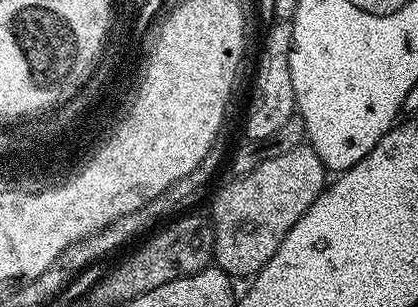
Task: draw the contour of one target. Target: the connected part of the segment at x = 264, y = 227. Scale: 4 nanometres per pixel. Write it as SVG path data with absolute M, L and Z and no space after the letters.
M304 143L280 157L269 158L249 174L232 178L216 195L213 209L209 212L214 229L214 264L227 272L230 278L249 279L260 272L282 244L283 237L321 195L327 183L325 175L327 168L319 161L313 147Z

